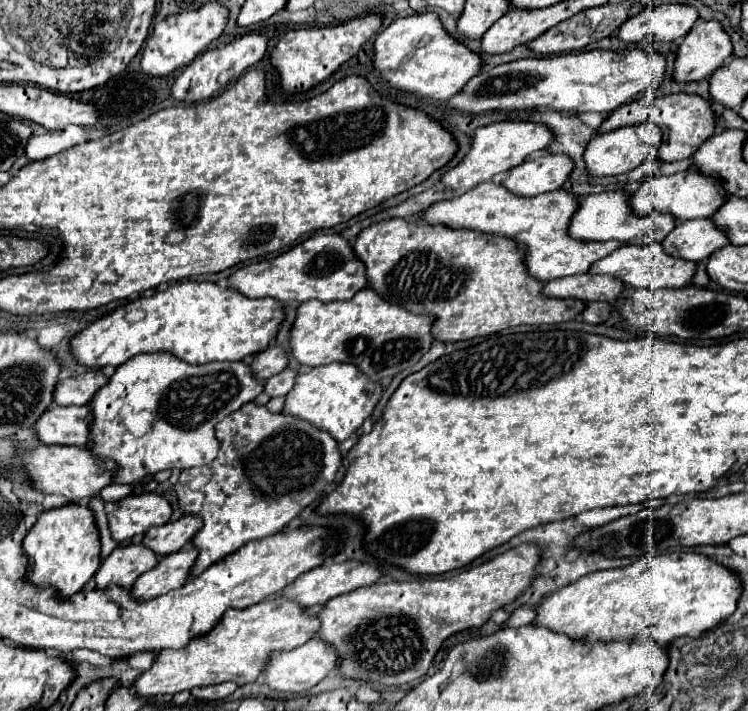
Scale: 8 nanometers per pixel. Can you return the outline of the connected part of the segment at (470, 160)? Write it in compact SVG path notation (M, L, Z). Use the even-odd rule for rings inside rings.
M498 122L498 124L478 128L472 134L470 150L464 156L464 160L460 164L456 164L454 168L450 168L442 176L440 182L444 184L444 188L448 188L452 192L458 192L458 194L466 192L486 180L490 180L494 174L512 170L514 166L522 164L530 152L542 150L542 146L546 146L546 142L550 142L550 130L546 130L546 126L538 126L534 122Z

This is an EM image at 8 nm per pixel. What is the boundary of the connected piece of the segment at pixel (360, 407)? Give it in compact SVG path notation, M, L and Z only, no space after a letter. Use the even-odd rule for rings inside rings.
M332 362L326 366L312 368L306 374L298 374L294 390L286 394L282 412L310 422L312 426L318 426L320 430L334 436L334 440L342 442L350 438L362 426L362 422L372 414L380 396L382 396L380 384L366 378L366 374L362 374L356 366Z

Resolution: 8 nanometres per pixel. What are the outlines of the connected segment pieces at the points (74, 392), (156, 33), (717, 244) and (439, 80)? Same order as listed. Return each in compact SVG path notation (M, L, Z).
M90 370L72 378L64 378L54 388L54 404L58 406L84 406L90 402L92 394L108 382L108 376L102 370Z
M212 2L198 10L180 12L180 14L174 14L174 16L168 16L156 22L152 36L146 42L148 46L142 50L140 70L148 76L168 76L176 68L190 64L198 54L202 54L222 34L226 26L226 18L228 18L228 10Z
M686 220L676 224L676 228L664 238L664 252L674 258L688 258L692 262L706 260L714 250L724 248L728 238L716 230L708 220Z
M420 12L394 20L376 36L372 46L372 66L394 90L432 100L446 100L480 72L480 56L448 36L434 12Z

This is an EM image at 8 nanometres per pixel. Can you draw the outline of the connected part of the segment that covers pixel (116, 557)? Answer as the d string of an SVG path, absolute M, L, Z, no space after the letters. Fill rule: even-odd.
M142 544L118 546L102 560L94 576L96 588L108 588L114 584L128 590L136 582L136 578L148 572L156 562L156 554Z

